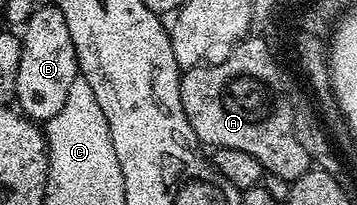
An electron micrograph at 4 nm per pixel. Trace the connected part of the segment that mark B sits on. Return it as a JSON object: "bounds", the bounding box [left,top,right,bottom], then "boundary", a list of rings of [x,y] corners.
{"bounds":[16,22,80,122],"boundary":[[[32,22],[25,24],[28,25],[28,32],[20,32],[22,49],[20,70],[16,70],[16,104],[22,115],[29,116],[35,122],[45,122],[56,118],[58,111],[64,107],[72,82],[76,82],[80,74],[76,46],[72,46],[72,34],[68,34],[68,22],[60,24],[58,34],[54,30],[52,36],[40,36],[36,34],[40,26],[32,26]]]}

